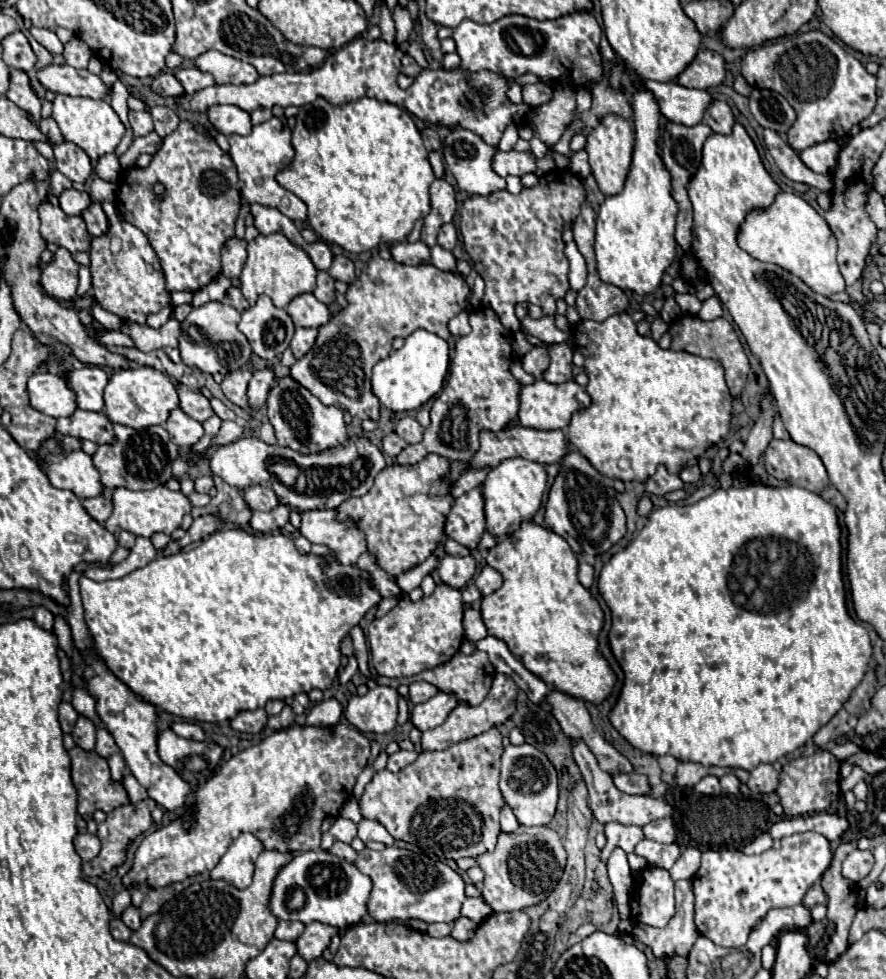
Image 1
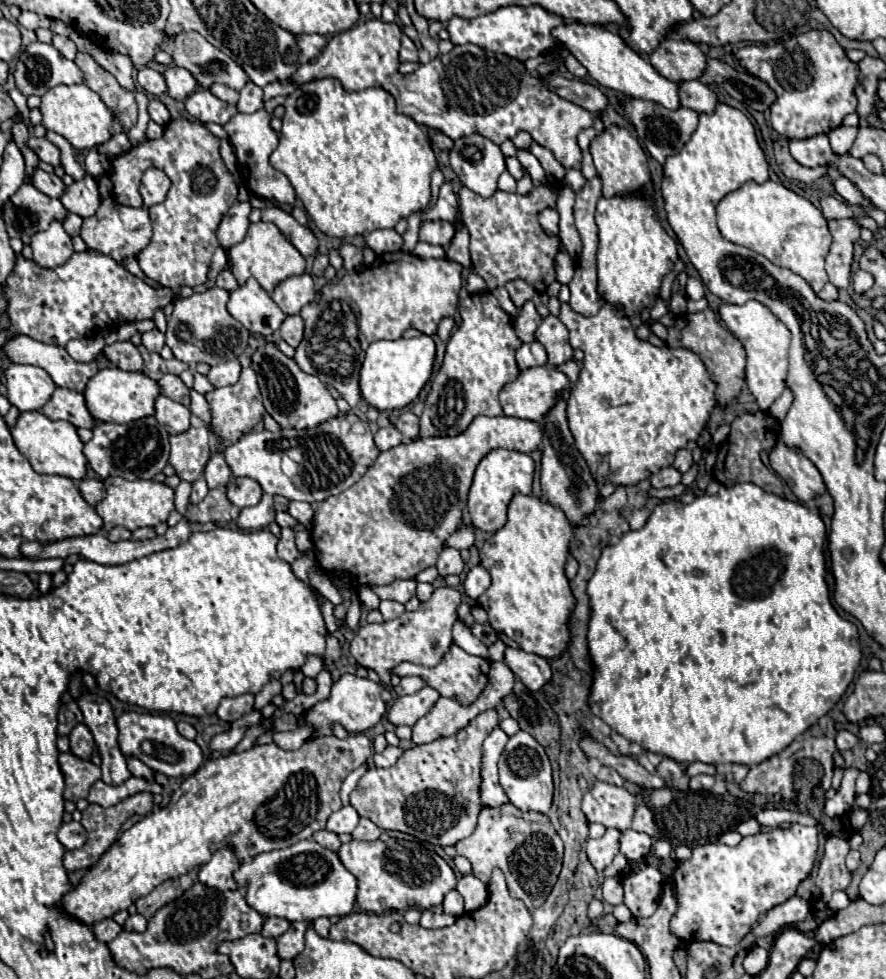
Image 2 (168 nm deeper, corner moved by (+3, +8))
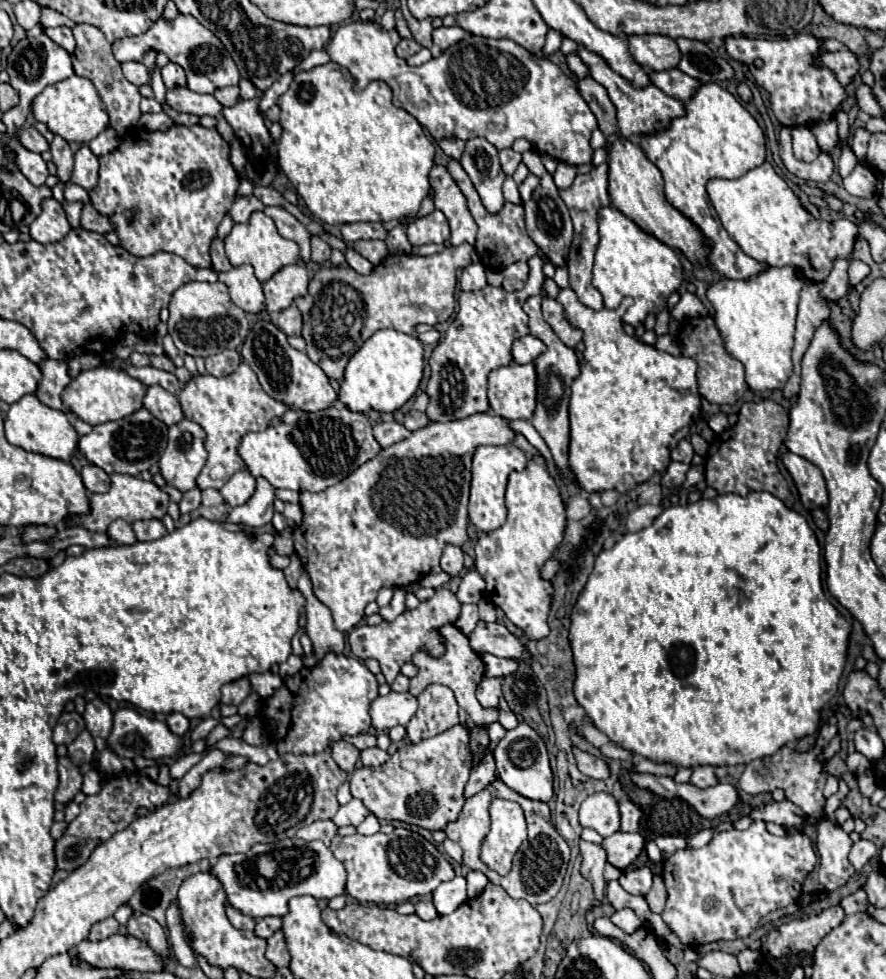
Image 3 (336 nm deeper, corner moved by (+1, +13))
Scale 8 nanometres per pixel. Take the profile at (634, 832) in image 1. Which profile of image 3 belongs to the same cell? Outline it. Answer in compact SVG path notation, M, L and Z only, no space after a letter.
M581 841L581 873L593 883L593 891L597 901L603 901L603 891L605 891L605 879L603 879L603 867L607 863L605 849L597 843Z

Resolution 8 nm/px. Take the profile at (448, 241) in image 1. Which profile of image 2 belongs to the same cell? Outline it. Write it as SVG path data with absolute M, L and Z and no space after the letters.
M425 220L419 228L419 240L421 242L427 242L427 244L439 244L439 246L449 246L451 242L451 236L455 234L455 228L453 224L447 224L447 222L431 222L431 220Z

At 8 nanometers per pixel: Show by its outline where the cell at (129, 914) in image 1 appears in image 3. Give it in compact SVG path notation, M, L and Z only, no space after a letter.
M133 915L127 921L127 931L129 931L129 935L135 935L135 937L147 941L159 955L167 957L167 953L169 953L167 935L155 919L149 919L149 915L139 915L139 917Z

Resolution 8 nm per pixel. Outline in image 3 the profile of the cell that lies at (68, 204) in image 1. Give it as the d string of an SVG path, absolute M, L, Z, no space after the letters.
M17 139L9 141L9 149L15 149L15 161L17 161L19 171L33 185L37 185L37 187L45 185L45 179L49 177L49 171L47 171L47 163L41 159L41 155L33 153L33 151L27 151Z

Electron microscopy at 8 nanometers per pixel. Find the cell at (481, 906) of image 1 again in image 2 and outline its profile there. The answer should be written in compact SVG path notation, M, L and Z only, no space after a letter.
M451 890L445 894L445 900L443 900L443 912L449 914L449 916L461 916L465 910L463 910L463 896L457 892L457 890Z

